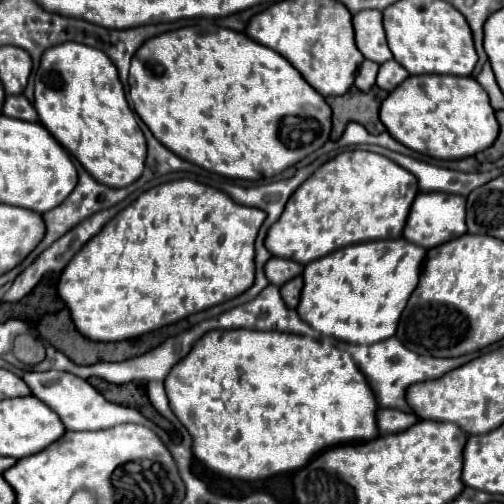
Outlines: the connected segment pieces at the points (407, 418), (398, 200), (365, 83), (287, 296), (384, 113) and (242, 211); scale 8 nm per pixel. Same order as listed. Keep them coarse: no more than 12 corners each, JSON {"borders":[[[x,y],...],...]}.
{"borders":[[[378,410],[380,434],[396,434],[410,428],[418,418],[414,414]],[[342,152],[290,196],[264,244],[308,264],[400,238],[416,178]],[[364,60],[356,88],[368,92],[376,82],[378,64]],[[302,276],[280,288],[288,308],[296,308],[302,292]],[[408,76],[380,120],[406,148],[460,160],[498,122],[472,76]],[[144,192],[58,282],[90,340],[246,292],[266,212]]]}

